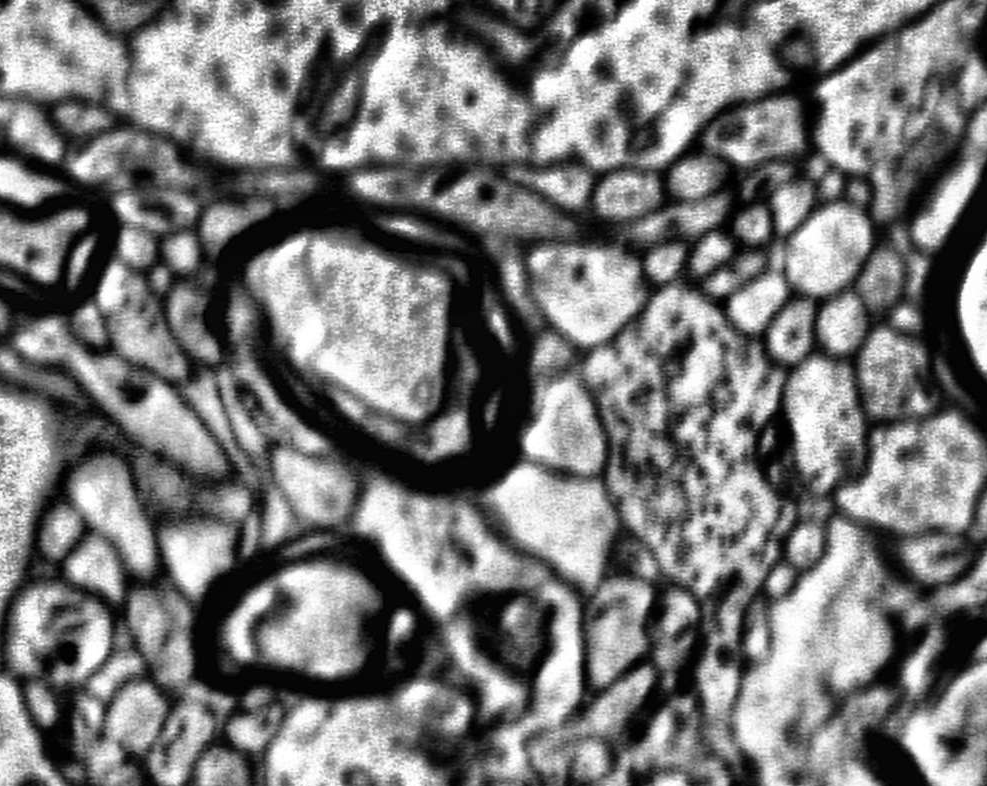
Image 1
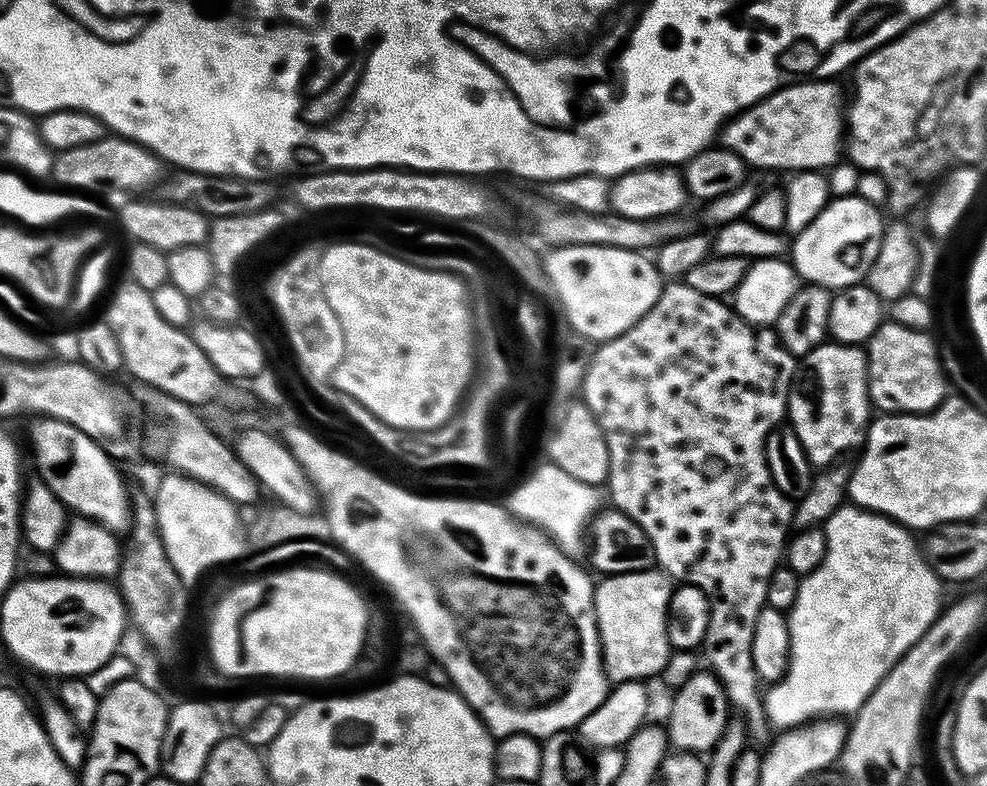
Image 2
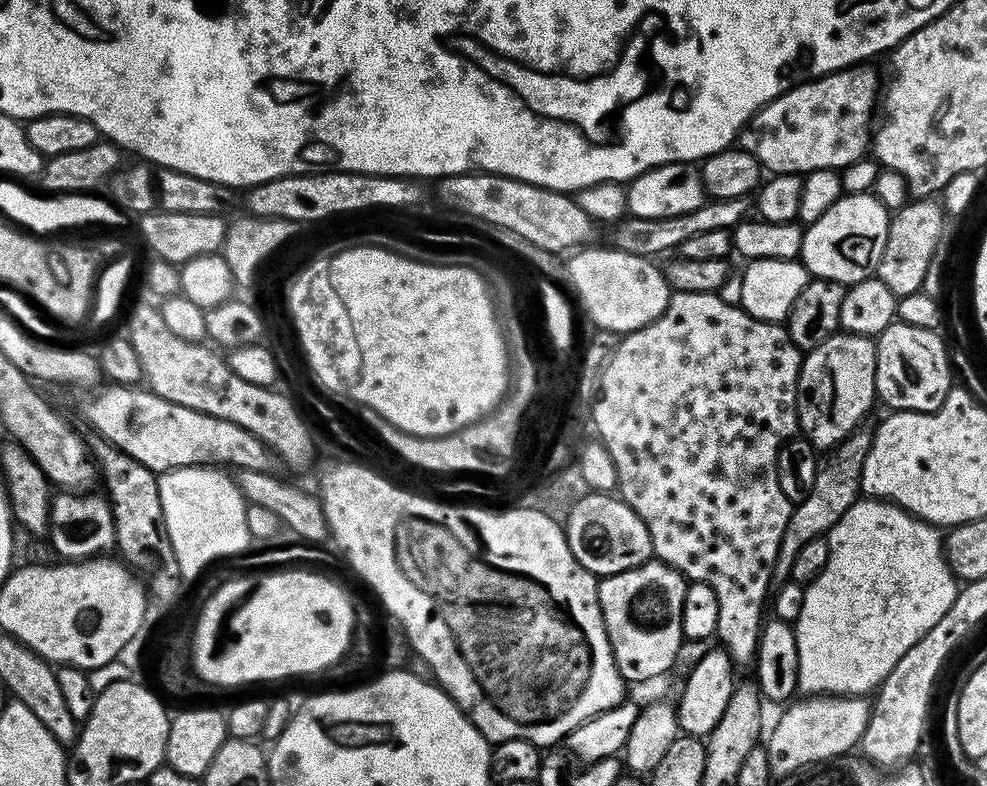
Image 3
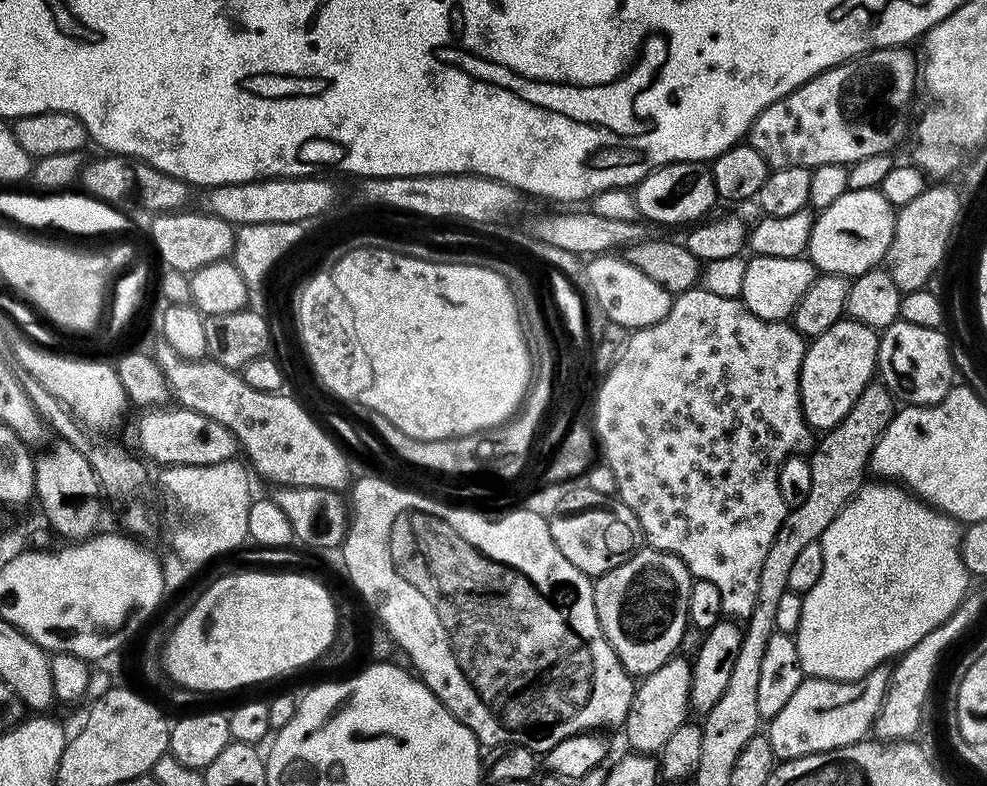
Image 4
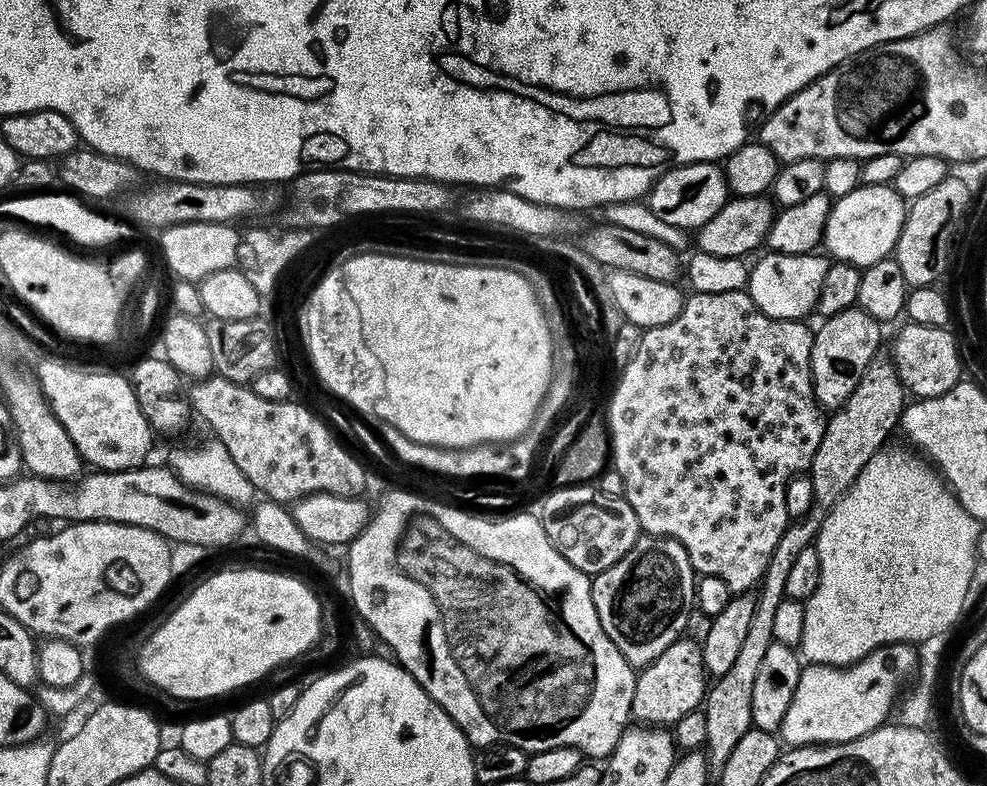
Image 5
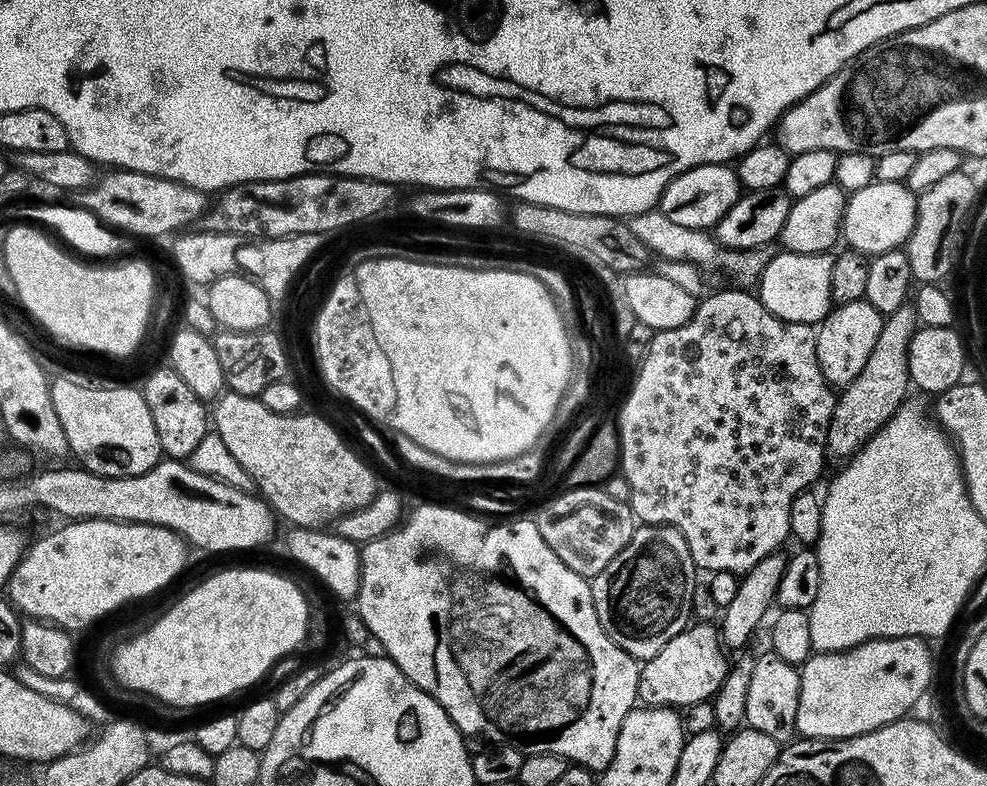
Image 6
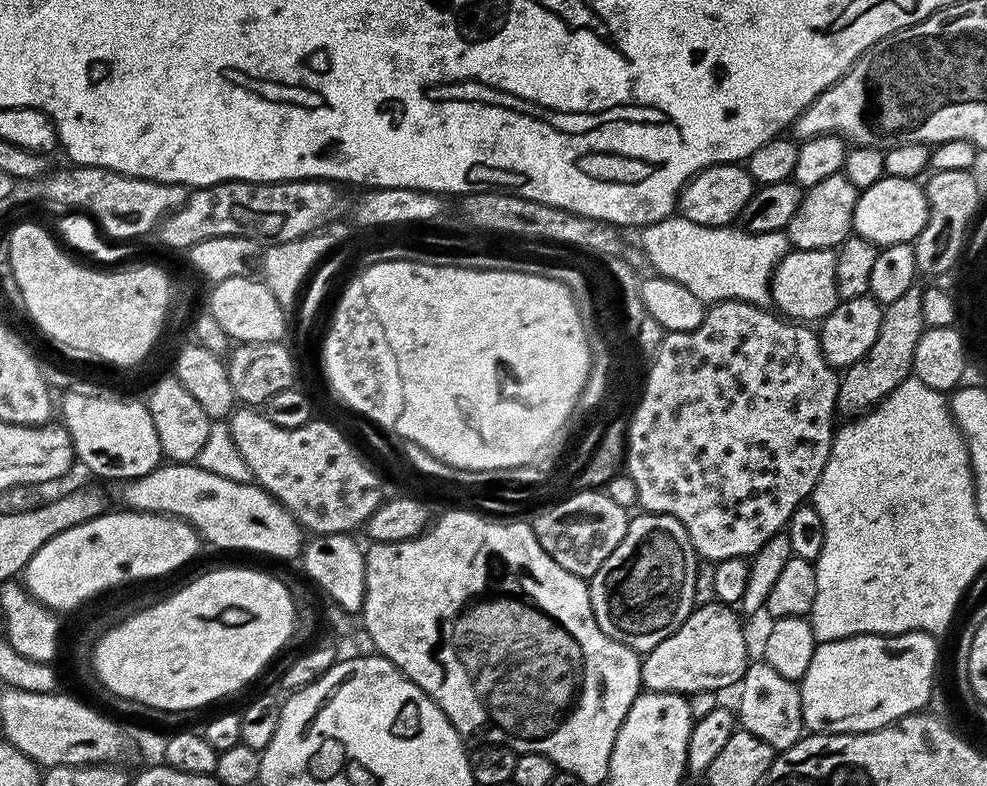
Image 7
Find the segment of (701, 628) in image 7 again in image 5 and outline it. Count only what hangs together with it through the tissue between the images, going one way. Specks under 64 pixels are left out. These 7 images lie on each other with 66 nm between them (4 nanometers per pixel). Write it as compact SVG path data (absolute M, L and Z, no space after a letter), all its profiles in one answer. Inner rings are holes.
M681 638L676 640L654 662L639 669L634 686L631 719L640 726L673 726L686 714L699 709L710 687L704 670L704 649L699 643Z

